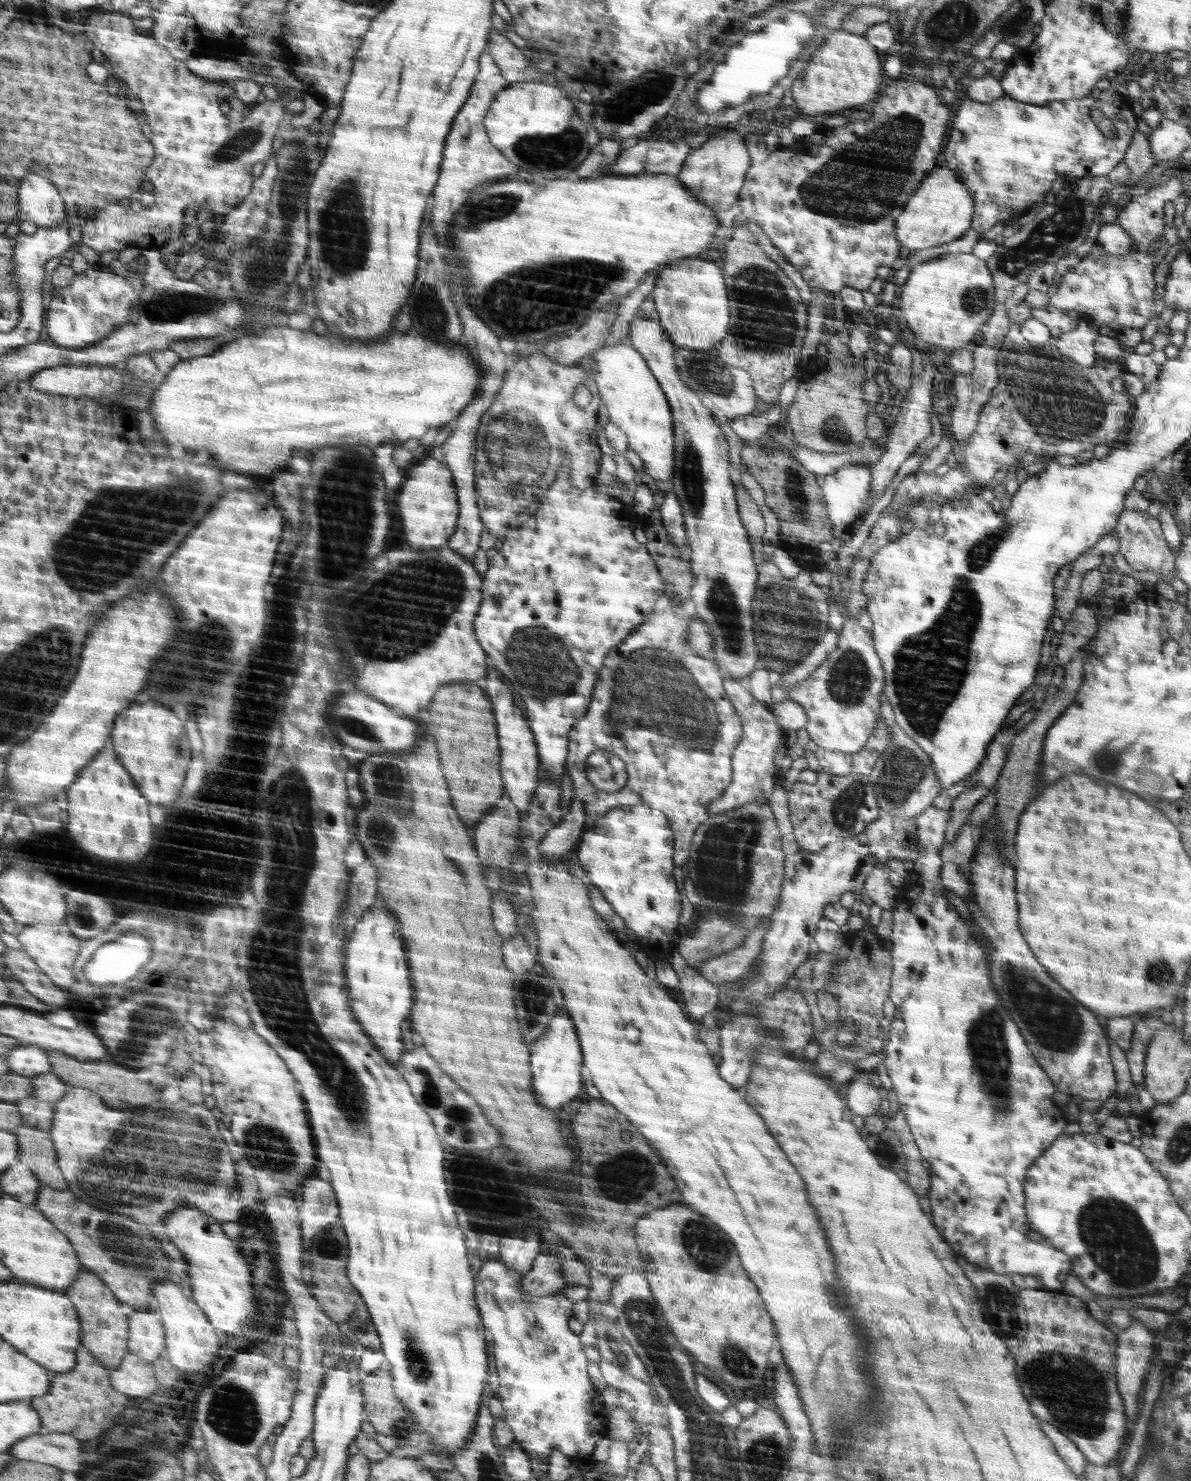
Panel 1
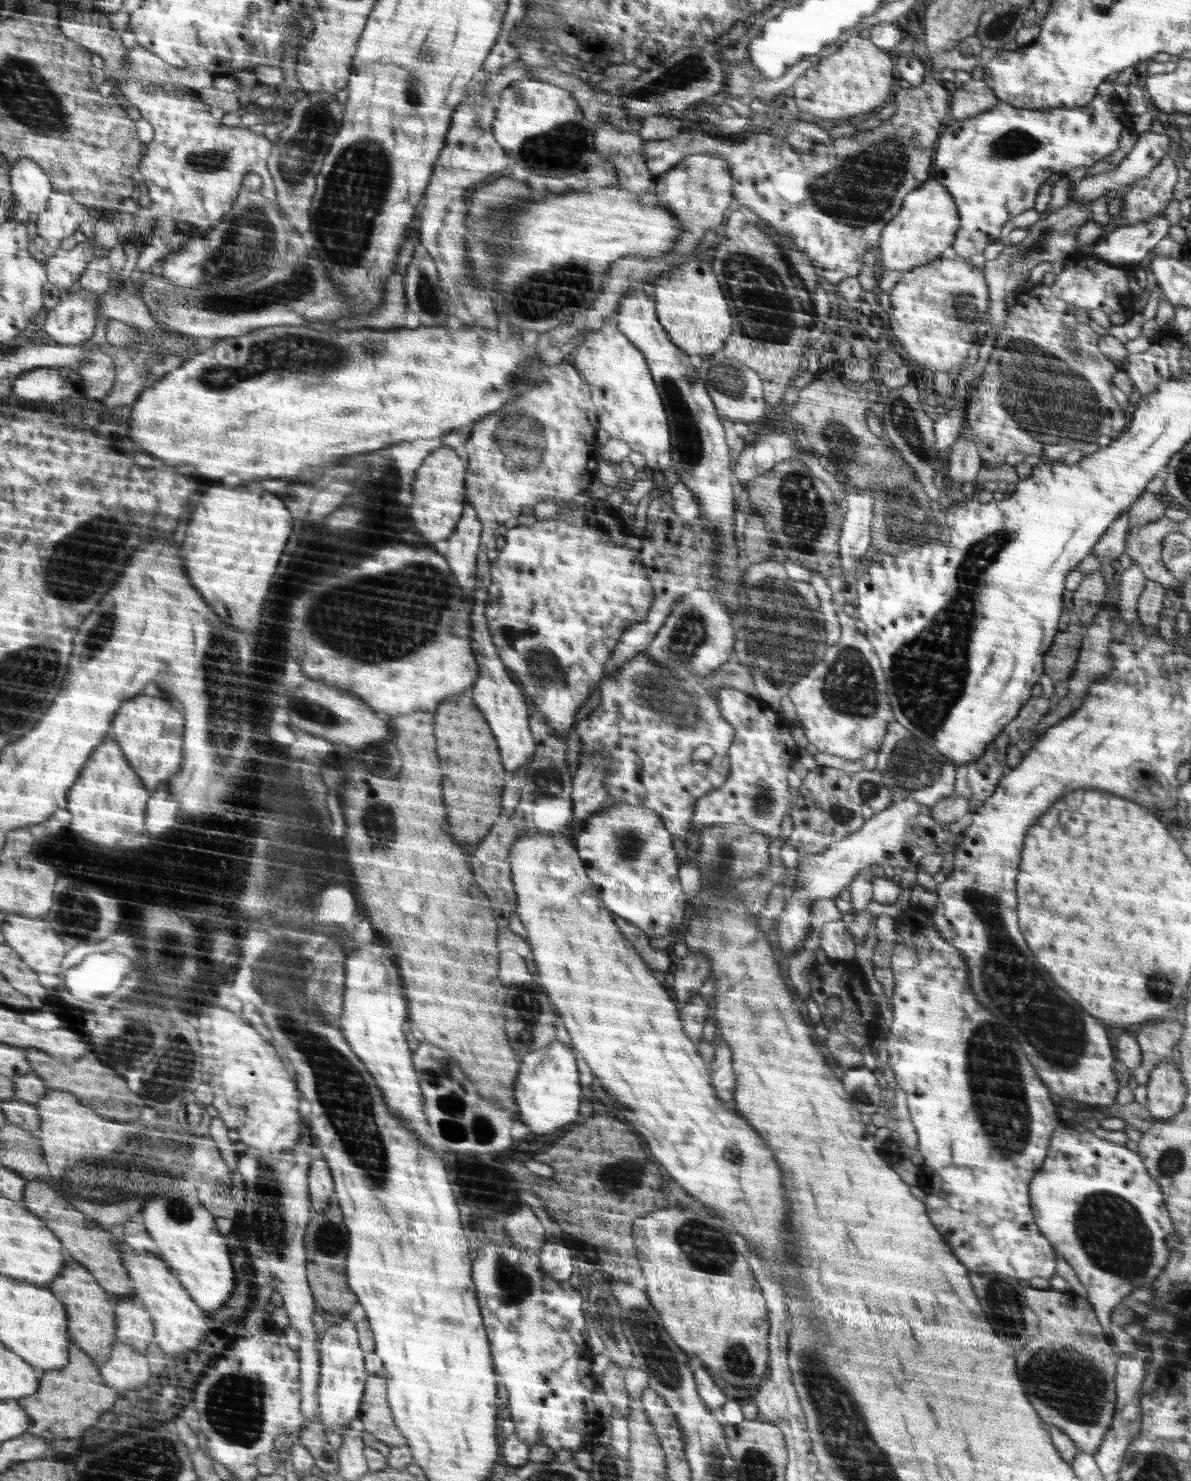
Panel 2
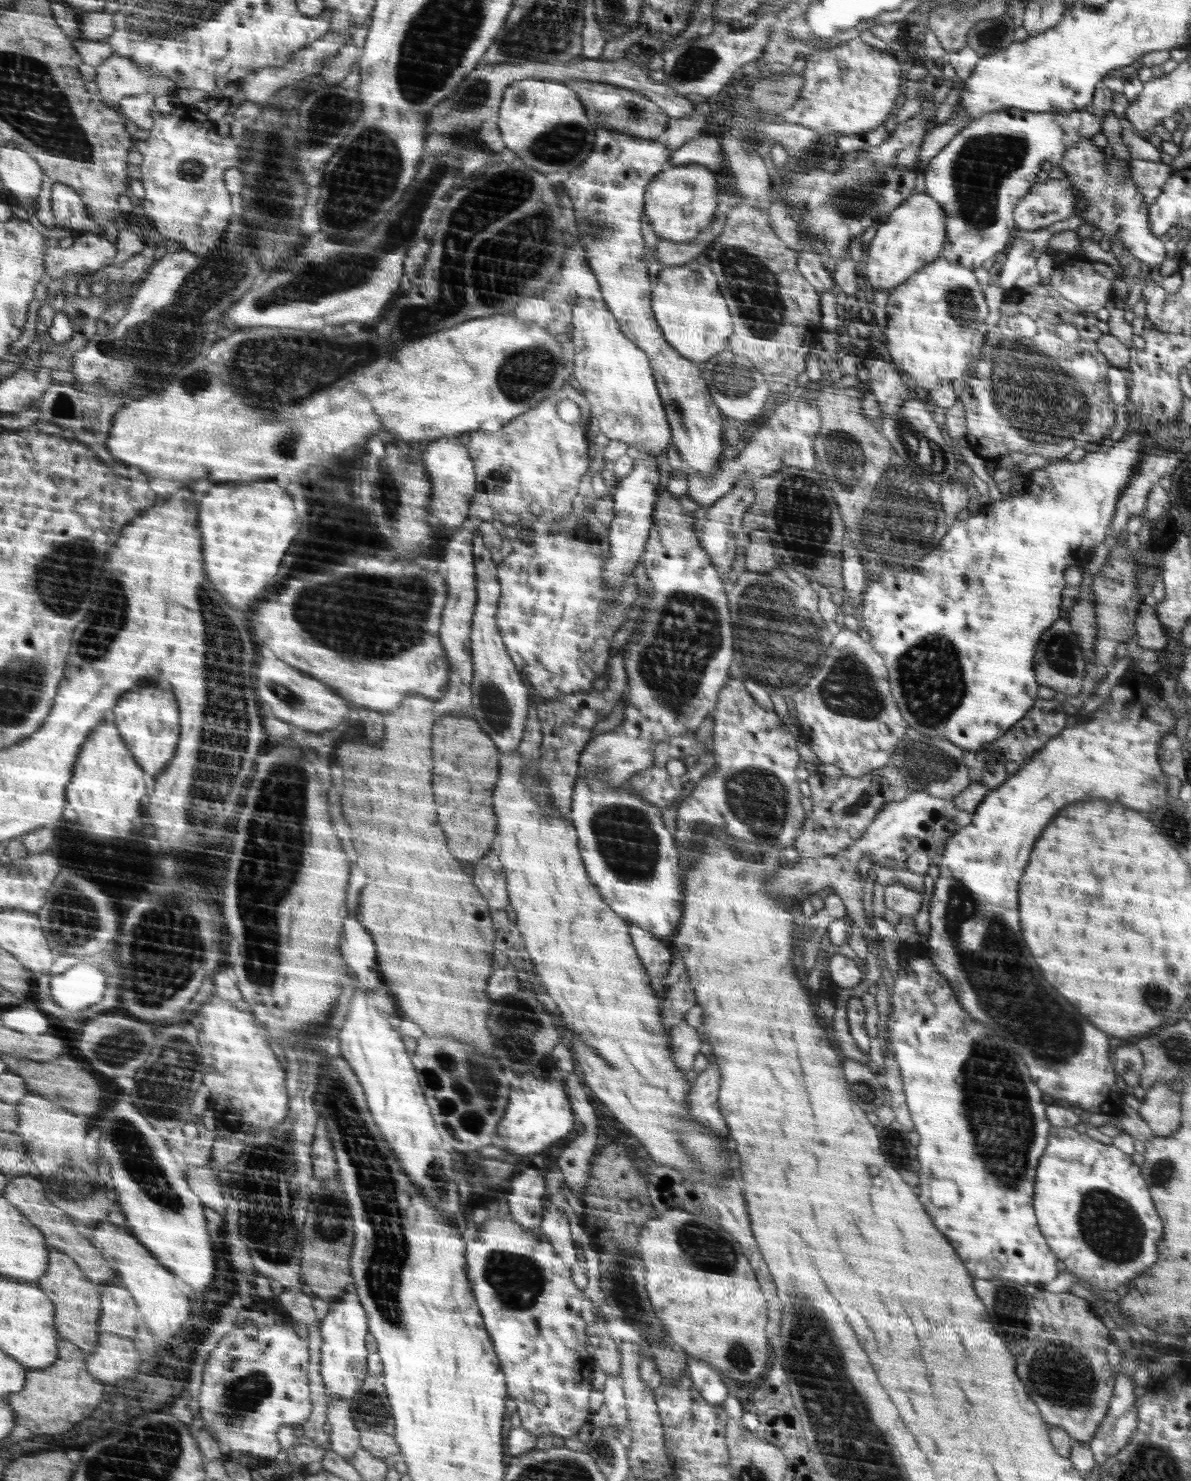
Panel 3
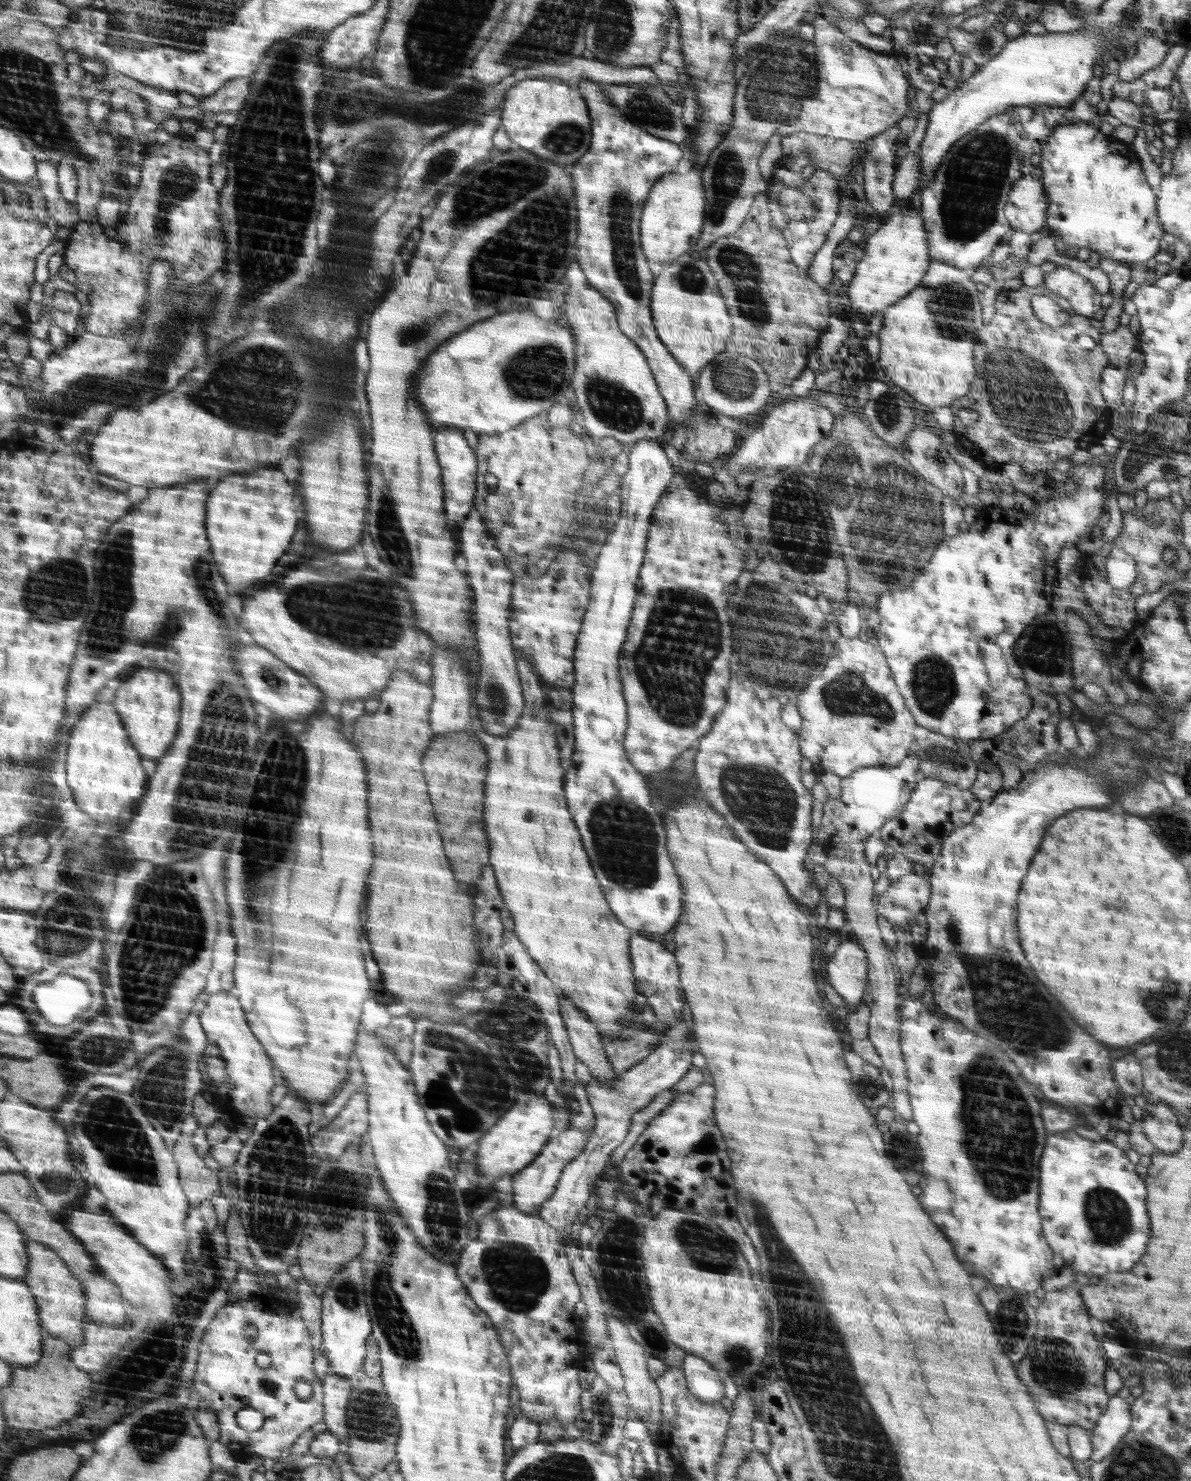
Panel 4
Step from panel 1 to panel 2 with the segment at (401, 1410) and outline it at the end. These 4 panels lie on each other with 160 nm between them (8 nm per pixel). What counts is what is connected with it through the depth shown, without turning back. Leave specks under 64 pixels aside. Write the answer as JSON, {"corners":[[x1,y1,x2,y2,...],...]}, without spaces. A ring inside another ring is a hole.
{"corners":[[383,1373,372,1375,367,1380,367,1389,363,1392,363,1400,360,1405,360,1430,365,1430,368,1434,372,1434,374,1438,384,1442,388,1446,402,1446,406,1444,406,1440,398,1427,395,1425,394,1415,391,1413,390,1403,387,1401,387,1381]]}

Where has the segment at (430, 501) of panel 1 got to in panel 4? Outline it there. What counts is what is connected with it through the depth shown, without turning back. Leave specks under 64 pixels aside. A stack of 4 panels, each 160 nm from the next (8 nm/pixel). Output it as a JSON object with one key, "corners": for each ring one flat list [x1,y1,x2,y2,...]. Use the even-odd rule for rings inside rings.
{"corners":[[442,427,434,431,435,450,438,454,439,465,444,478,444,488,448,490,448,518,452,520,464,520,466,514,472,510,474,496,478,496,476,491,476,456,472,448,468,446,464,438,463,429,456,427]]}

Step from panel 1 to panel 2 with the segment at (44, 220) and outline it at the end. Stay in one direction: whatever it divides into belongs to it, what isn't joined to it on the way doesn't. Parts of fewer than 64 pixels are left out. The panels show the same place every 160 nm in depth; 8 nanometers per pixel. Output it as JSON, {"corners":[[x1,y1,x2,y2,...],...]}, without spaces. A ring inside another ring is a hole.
{"corners":[[20,158,13,167,9,168,8,173,14,198,18,203,11,209,13,218,18,222,31,219,35,225,51,205,55,183,44,172,44,168,32,158]]}

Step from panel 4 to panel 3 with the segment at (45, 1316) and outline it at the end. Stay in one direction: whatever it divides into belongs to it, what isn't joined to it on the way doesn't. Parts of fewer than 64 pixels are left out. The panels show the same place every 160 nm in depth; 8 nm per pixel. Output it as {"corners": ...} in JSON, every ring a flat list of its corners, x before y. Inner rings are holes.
{"corners":[[51,1250,51,1265,48,1274,38,1281,44,1292,49,1294,56,1305,56,1326,62,1339,68,1339,88,1354,99,1346,99,1321,103,1317,102,1294,99,1285,92,1282,79,1262,64,1251]]}

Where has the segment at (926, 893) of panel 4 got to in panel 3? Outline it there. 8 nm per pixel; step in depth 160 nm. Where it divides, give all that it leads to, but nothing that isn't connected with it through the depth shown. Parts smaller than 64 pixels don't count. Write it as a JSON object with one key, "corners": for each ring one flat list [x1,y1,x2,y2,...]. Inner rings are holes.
{"corners":[[904,883,884,885,885,908,901,916,914,917,922,906,923,895]]}

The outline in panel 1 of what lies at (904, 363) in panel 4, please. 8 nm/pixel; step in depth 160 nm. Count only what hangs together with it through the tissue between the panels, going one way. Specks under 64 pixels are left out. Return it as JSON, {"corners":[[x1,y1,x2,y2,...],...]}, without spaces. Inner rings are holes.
{"corners":[[972,254,946,255,915,266,899,290,903,331,940,350,963,350,995,308,995,282,991,268]]}

